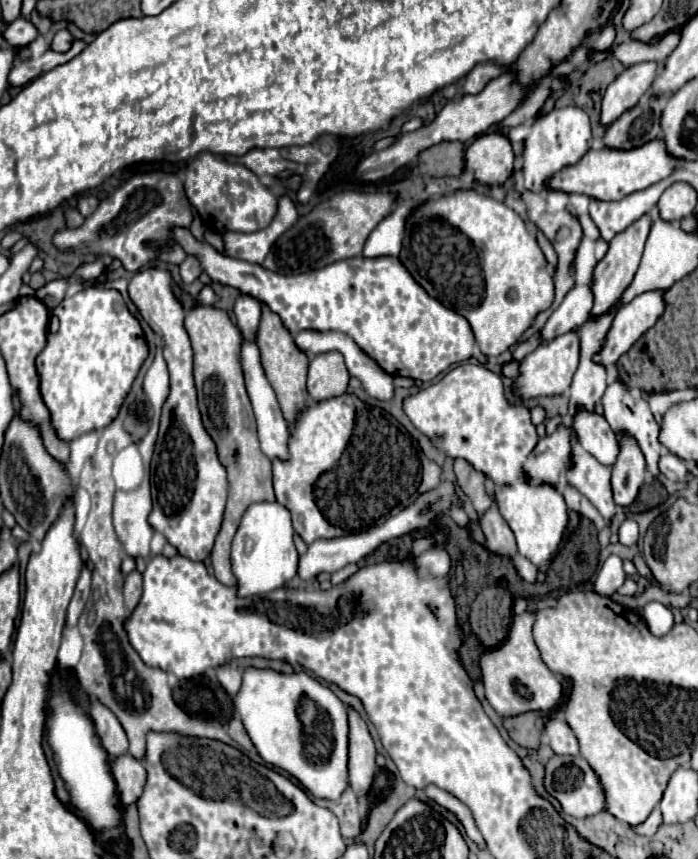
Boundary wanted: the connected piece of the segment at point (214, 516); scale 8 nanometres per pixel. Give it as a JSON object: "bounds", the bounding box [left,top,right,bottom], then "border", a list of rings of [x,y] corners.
{"bounds":[129,267,227,561],"border":[[[147,267],[137,271],[129,281],[129,297],[139,307],[143,319],[163,339],[163,355],[169,365],[171,393],[163,405],[161,429],[151,461],[151,495],[153,511],[151,527],[161,533],[179,555],[193,561],[209,557],[219,533],[227,501],[227,473],[217,459],[215,445],[203,429],[197,391],[193,383],[193,351],[189,335],[183,327],[183,305],[173,295],[173,275],[163,267]]]}

